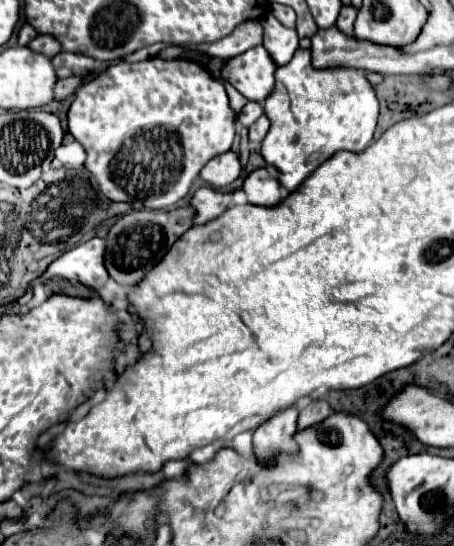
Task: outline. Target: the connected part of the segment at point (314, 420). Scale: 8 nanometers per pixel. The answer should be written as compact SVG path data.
M315 398L299 412L297 424L299 424L299 428L309 428L311 424L319 424L321 420L325 420L329 414L331 414L331 406L327 404L327 400Z

